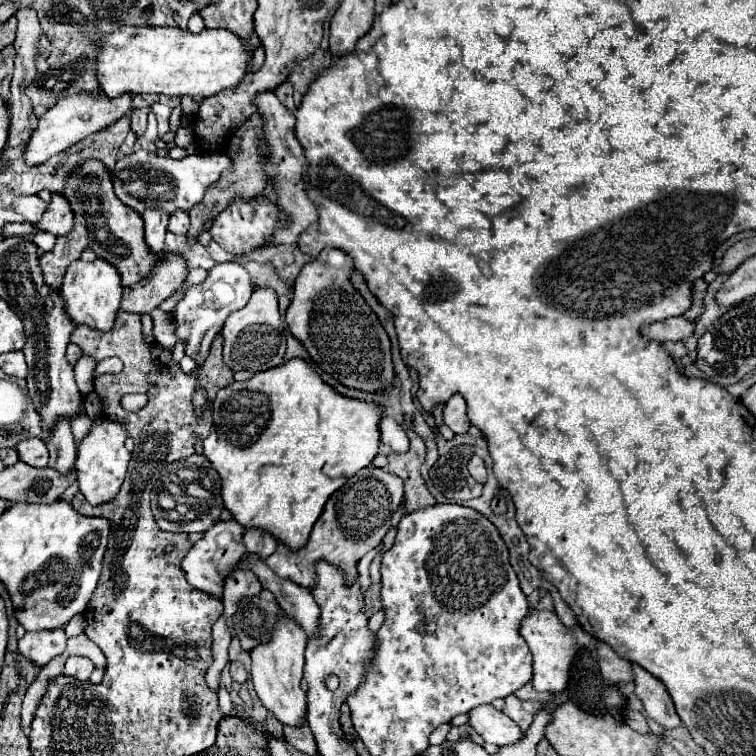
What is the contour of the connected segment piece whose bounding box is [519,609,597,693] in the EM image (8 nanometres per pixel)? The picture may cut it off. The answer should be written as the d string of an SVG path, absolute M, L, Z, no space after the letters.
M539 609L529 611L521 621L519 633L527 641L529 651L533 653L533 679L531 679L531 685L533 685L535 691L551 691L551 693L563 691L567 687L569 669L571 669L571 663L575 659L577 649L579 647L593 649L597 645L597 639L587 635L581 627L567 629L559 621L555 611L539 611Z

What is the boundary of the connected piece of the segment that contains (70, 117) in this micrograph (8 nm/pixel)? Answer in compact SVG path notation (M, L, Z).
M79 93L79 95L71 95L71 97L57 101L57 105L53 109L49 109L45 115L39 117L39 125L27 143L27 151L25 151L27 165L45 163L55 153L65 151L67 147L85 139L87 135L125 117L129 113L129 107L131 107L131 93L123 93L123 97L113 97L113 99L103 93L99 93L99 95Z

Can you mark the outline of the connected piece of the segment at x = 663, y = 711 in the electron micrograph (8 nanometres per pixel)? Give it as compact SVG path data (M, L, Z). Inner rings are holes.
M631 665L633 667L633 683L635 683L635 695L643 701L643 707L647 711L647 717L655 719L663 729L673 729L681 725L679 715L675 713L673 701L665 689L665 685L651 677L643 667Z

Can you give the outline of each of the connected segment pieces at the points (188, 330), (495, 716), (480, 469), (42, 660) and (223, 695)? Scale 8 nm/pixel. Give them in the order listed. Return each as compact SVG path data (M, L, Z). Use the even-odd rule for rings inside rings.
M229 261L229 263L219 263L209 271L209 277L203 285L191 287L187 289L185 297L179 301L179 305L175 307L173 315L177 319L177 337L187 341L187 355L193 355L197 359L197 363L201 365L209 353L209 345L213 341L213 337L217 335L217 331L223 327L225 319L247 305L247 301L251 299L253 293L253 285L251 285L251 277L247 273L247 269L237 263L237 261Z
M479 705L469 711L469 725L485 739L485 743L493 745L515 745L519 739L525 737L523 729L503 715L501 711L493 709L491 705Z
M473 455L467 467L469 467L471 475L475 477L475 481L479 481L479 483L485 483L485 479L487 479L487 467L485 467L485 463L483 463L483 459L481 459L481 457Z
M63 629L29 631L19 639L19 651L37 665L47 665L53 657L61 655L65 651L65 645L67 635Z
M219 685L217 695L219 695L219 711L221 711L223 715L229 715L229 713L231 713L231 709L233 709L231 699L229 699L229 691L227 691L223 685Z

